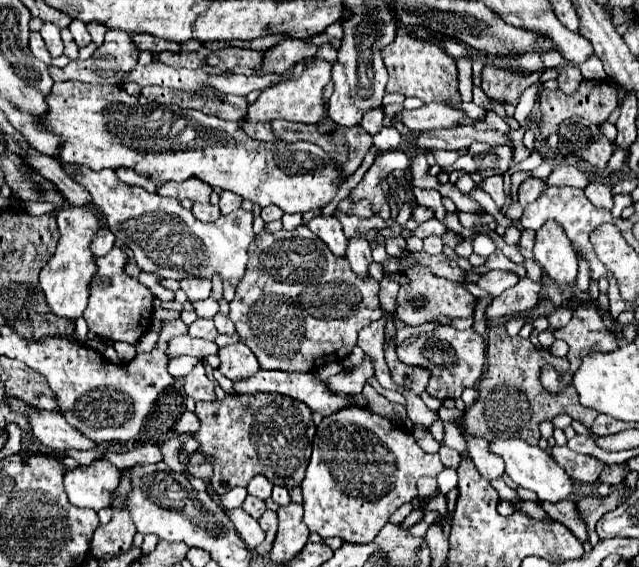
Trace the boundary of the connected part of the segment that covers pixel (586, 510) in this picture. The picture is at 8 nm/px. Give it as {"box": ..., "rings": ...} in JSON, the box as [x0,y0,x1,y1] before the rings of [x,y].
{"box":[577,485,623,549],"rings":[[[623,485],[615,487],[609,497],[583,497],[583,499],[579,501],[579,507],[577,507],[577,509],[579,509],[581,517],[585,517],[585,521],[587,521],[587,525],[589,525],[589,541],[583,543],[585,549],[591,549],[591,547],[599,541],[599,537],[597,537],[597,533],[595,533],[595,523],[597,523],[607,511],[615,509],[615,507],[617,507],[617,501],[619,501],[621,497],[623,497]]]}

